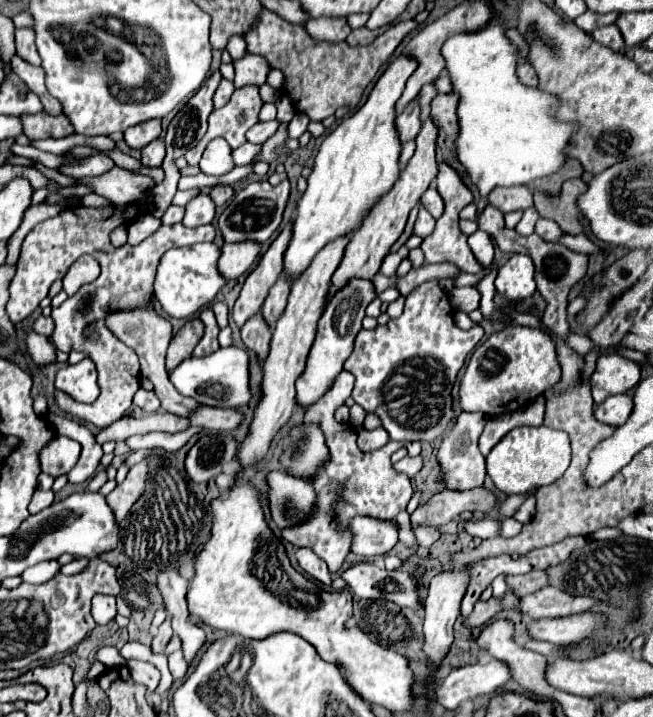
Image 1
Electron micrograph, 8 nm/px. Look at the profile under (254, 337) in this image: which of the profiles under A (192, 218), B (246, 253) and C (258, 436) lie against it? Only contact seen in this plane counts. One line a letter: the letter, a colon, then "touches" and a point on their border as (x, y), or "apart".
A: apart
B: apart
C: touches (268, 345)

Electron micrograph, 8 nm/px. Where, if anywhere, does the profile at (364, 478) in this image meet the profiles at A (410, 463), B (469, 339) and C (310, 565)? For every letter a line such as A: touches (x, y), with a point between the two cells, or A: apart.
A: touches (401, 472)
B: touches (353, 380)
C: touches (317, 558)

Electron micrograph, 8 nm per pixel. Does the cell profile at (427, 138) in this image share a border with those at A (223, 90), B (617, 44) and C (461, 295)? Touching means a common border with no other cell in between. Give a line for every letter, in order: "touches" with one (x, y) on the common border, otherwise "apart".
A: apart
B: apart
C: apart

